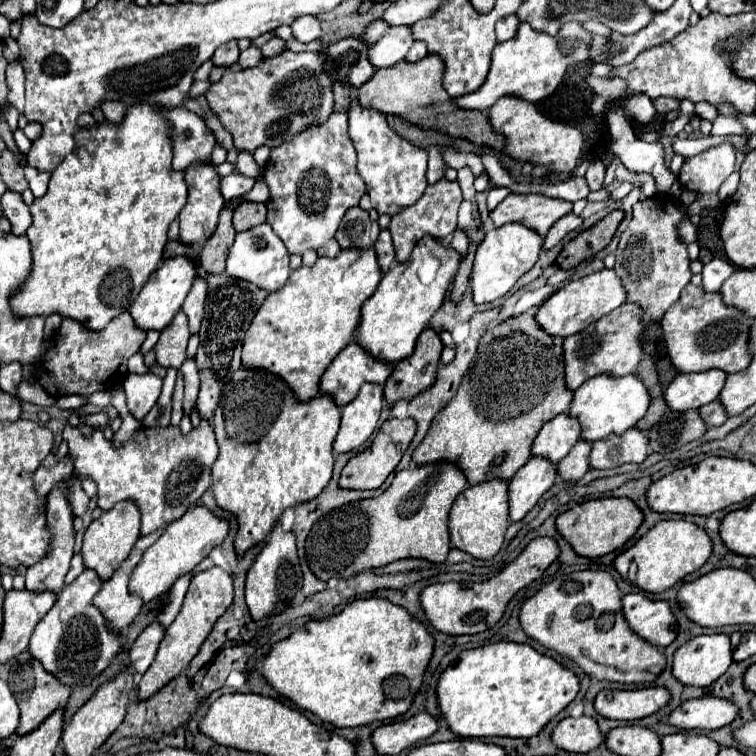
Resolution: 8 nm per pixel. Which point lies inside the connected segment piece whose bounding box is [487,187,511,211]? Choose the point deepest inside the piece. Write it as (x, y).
(498, 194)

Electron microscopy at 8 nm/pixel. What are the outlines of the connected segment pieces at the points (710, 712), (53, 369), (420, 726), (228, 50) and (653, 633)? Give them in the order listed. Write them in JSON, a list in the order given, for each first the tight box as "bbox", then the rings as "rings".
[{"bbox":[669,697,737,731],"rings":[[[701,697],[681,703],[669,713],[669,725],[683,731],[711,731],[731,723],[737,717],[737,707],[727,699]]]},{"bbox":[37,311,145,397],"rings":[[[123,311],[103,331],[89,331],[75,319],[63,319],[55,333],[45,363],[37,369],[37,381],[51,397],[61,395],[89,395],[119,387],[127,377],[127,359],[139,351],[145,341],[145,331],[139,329],[129,311]]]},{"bbox":[371,713,437,755],"rings":[[[417,713],[405,721],[381,725],[373,731],[371,743],[379,755],[399,755],[405,747],[427,739],[437,731],[437,719],[427,713]]]},{"bbox":[211,41,239,65],"rings":[[[229,41],[221,47],[217,47],[217,51],[213,53],[211,61],[215,65],[233,65],[239,59],[239,49],[237,49],[237,41]]]},{"bbox":[621,593,677,647],"rings":[[[629,593],[621,603],[631,631],[647,643],[667,647],[677,637],[677,621],[667,601],[651,601],[641,593]]]}]

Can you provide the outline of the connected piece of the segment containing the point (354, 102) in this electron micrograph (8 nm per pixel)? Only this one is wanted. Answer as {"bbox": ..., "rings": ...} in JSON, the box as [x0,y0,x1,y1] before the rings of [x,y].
{"bbox":[347,87,427,215],"rings":[[[351,87],[351,109],[347,115],[349,115],[349,137],[359,155],[357,173],[367,185],[367,193],[371,197],[373,209],[377,209],[379,213],[395,215],[399,209],[413,205],[423,195],[427,187],[427,179],[425,179],[427,153],[421,147],[397,135],[389,127],[383,113],[379,113],[377,109],[363,109],[359,105],[357,95],[359,89]]]}

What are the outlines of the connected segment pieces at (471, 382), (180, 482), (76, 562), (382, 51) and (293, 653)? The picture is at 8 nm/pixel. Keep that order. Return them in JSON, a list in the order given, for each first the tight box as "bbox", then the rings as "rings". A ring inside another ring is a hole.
[{"bbox":[413,307,573,485],"rings":[[[537,307],[525,311],[515,319],[507,319],[491,327],[491,331],[487,331],[481,337],[477,359],[471,363],[469,373],[463,377],[455,397],[447,403],[447,407],[443,407],[443,411],[439,411],[425,439],[413,451],[413,461],[417,465],[433,463],[439,459],[453,461],[465,471],[469,485],[489,481],[495,477],[511,479],[517,473],[517,469],[529,461],[531,445],[541,425],[553,419],[555,415],[569,411],[569,405],[573,401],[573,391],[565,385],[563,337],[549,335],[547,331],[543,331],[535,321],[535,313]]]},{"bbox":[63,419,217,535],"rings":[[[207,419],[191,429],[189,435],[181,433],[181,427],[141,427],[135,435],[115,447],[111,439],[105,439],[101,431],[91,437],[79,433],[79,429],[67,425],[63,429],[69,455],[73,457],[73,473],[81,479],[91,477],[97,487],[97,505],[111,509],[117,501],[133,499],[141,509],[141,535],[153,533],[165,523],[179,519],[187,509],[195,507],[197,499],[211,485],[211,467],[217,459],[217,441],[213,427]]]},{"bbox":[65,553,85,583],"rings":[[[75,553],[73,559],[71,559],[71,569],[69,569],[67,577],[65,577],[65,583],[71,583],[83,569],[85,569],[85,563],[83,563],[83,559],[81,559],[81,553]]]},{"bbox":[369,25,415,69],"rings":[[[399,25],[399,27],[391,27],[369,51],[369,59],[375,65],[375,69],[381,67],[391,67],[395,63],[399,63],[401,59],[405,59],[405,55],[409,53],[411,45],[415,43],[413,31],[409,25]]]},{"bbox":[255,597,433,727],"rings":[[[369,597],[349,603],[341,613],[327,619],[307,621],[301,629],[293,631],[291,637],[277,641],[271,651],[257,661],[255,671],[261,673],[279,695],[287,697],[297,707],[311,711],[323,723],[331,723],[333,727],[359,727],[373,721],[393,719],[409,709],[431,653],[433,639],[419,621],[387,599]]]}]

